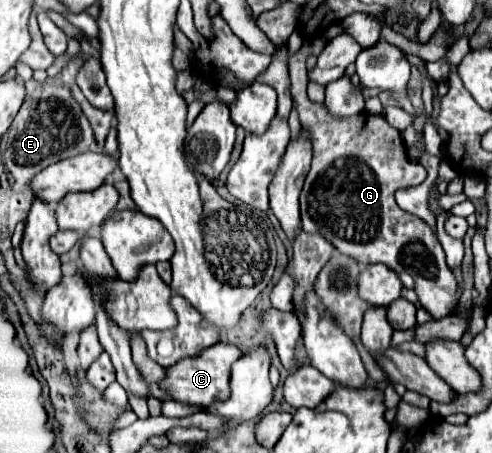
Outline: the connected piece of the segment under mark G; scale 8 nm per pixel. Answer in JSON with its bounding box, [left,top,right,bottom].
[290,35,458,319]

